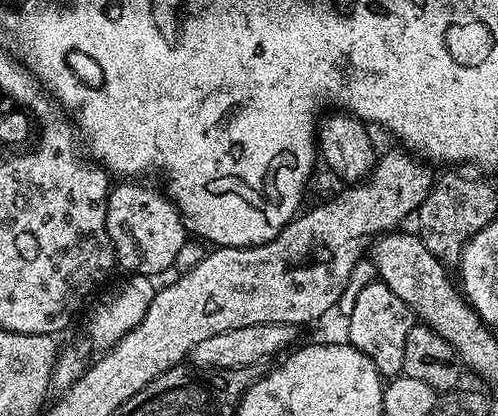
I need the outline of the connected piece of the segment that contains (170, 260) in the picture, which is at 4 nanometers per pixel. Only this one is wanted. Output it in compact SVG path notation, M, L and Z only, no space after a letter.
M120 180L109 189L106 232L114 244L116 266L128 274L157 276L176 266L176 257L186 240L180 209L163 189L155 190L144 180Z

